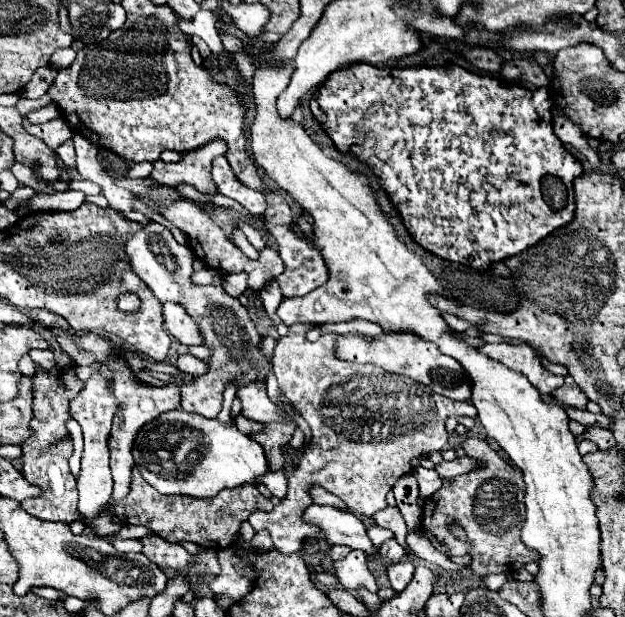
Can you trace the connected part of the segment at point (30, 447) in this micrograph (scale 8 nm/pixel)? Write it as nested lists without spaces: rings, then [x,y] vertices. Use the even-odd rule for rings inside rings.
[[[35,365],[33,375],[33,431],[37,437],[27,439],[23,447],[23,461],[25,461],[25,479],[31,485],[37,485],[41,489],[41,497],[23,501],[21,507],[29,511],[31,515],[45,519],[45,521],[83,521],[79,509],[77,509],[77,495],[75,495],[75,479],[69,471],[69,457],[73,455],[73,443],[71,433],[67,431],[65,423],[71,419],[69,405],[71,399],[77,397],[77,393],[83,389],[85,381],[81,381],[75,375],[75,365],[57,365],[49,371]]]

